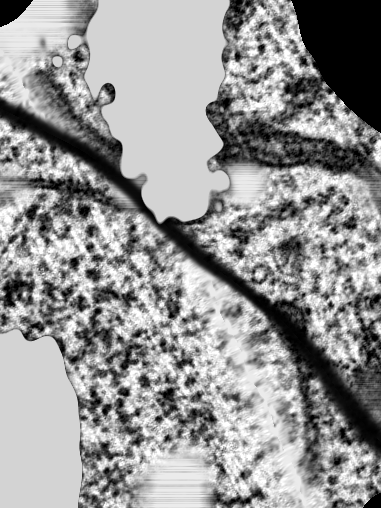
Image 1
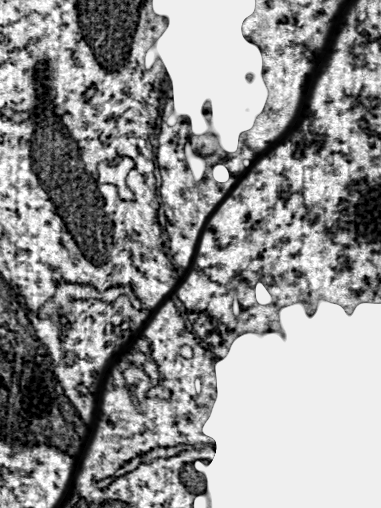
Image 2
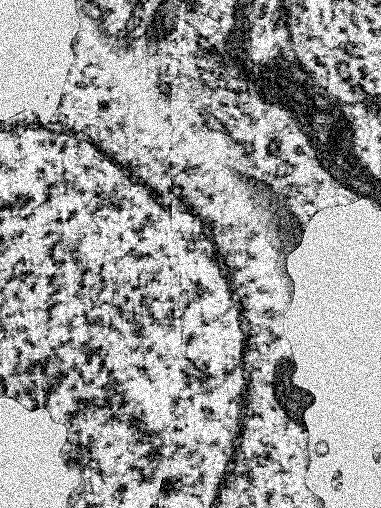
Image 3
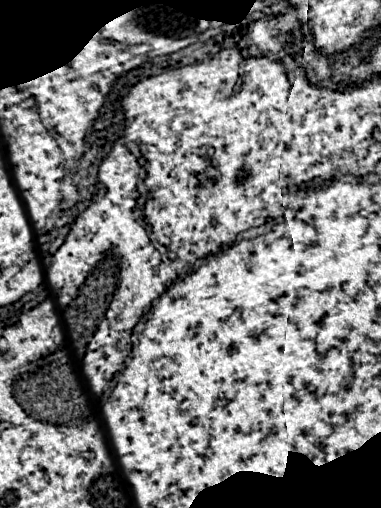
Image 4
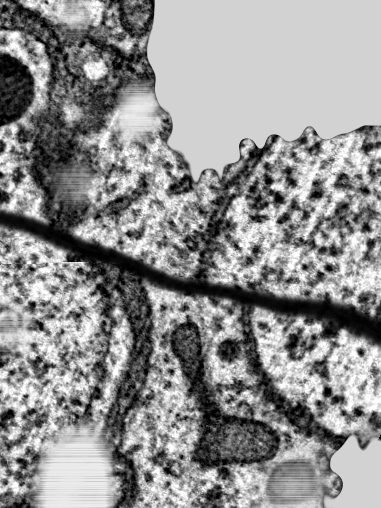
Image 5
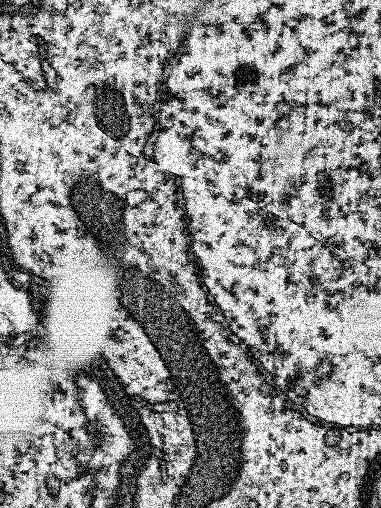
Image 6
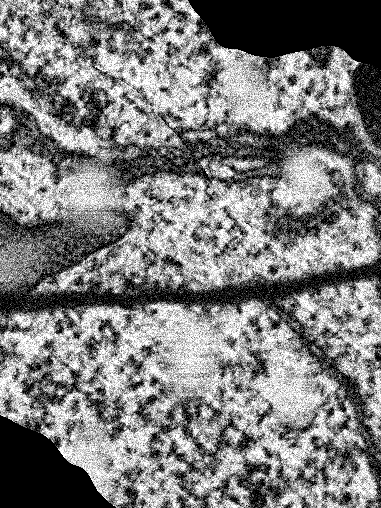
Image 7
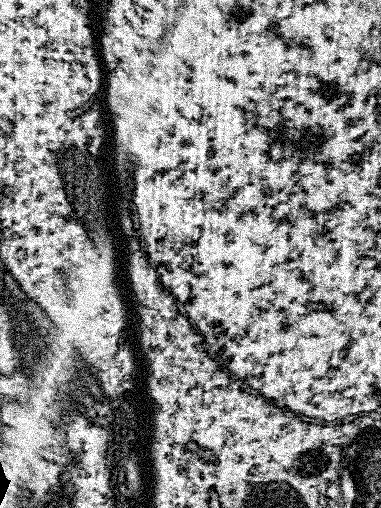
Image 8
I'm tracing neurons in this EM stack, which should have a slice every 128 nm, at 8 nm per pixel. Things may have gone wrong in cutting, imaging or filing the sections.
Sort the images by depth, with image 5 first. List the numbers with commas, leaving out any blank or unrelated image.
5, 7, 4, 1, 6, 3, 8, 2

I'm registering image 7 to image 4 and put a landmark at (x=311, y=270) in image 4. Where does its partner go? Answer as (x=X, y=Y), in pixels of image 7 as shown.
(x=243, y=369)

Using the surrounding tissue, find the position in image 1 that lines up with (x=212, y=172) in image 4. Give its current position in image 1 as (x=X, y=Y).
(x=280, y=281)

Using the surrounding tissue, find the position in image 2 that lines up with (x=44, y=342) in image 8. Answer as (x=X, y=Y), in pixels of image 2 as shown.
(x=40, y=343)

